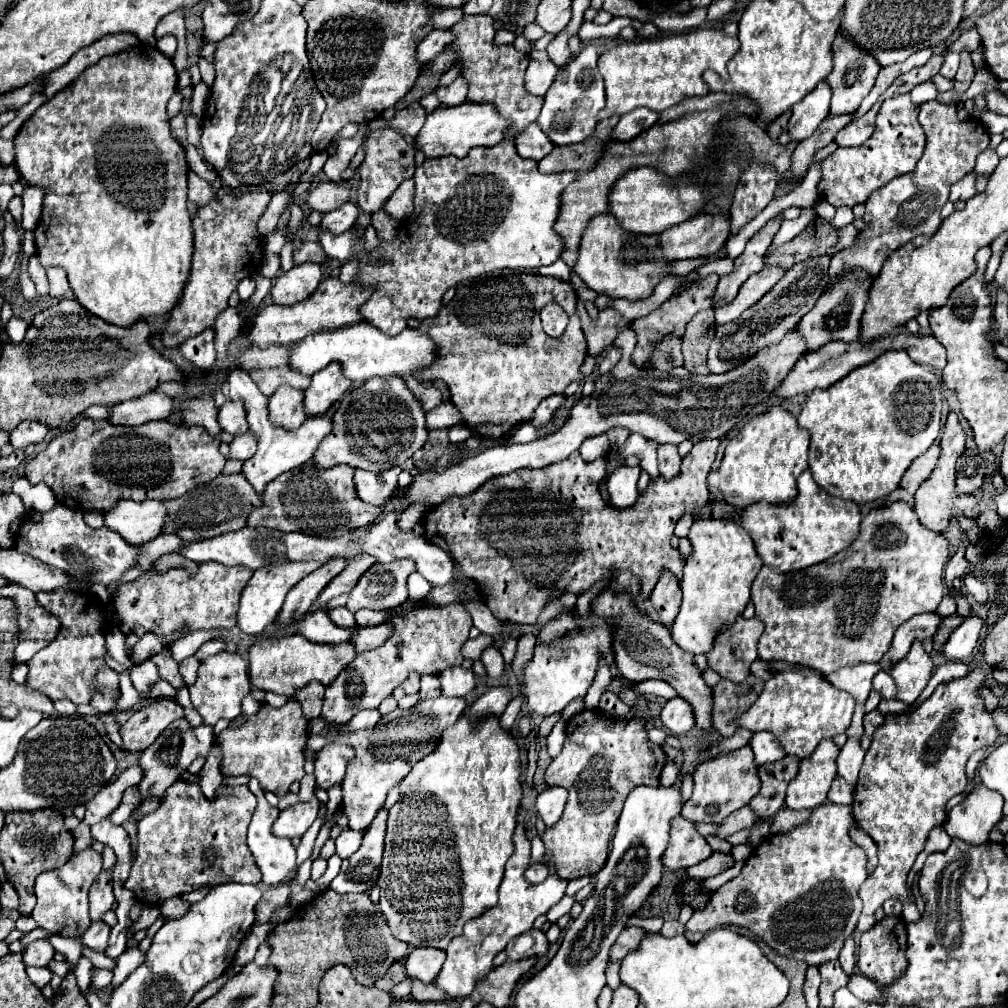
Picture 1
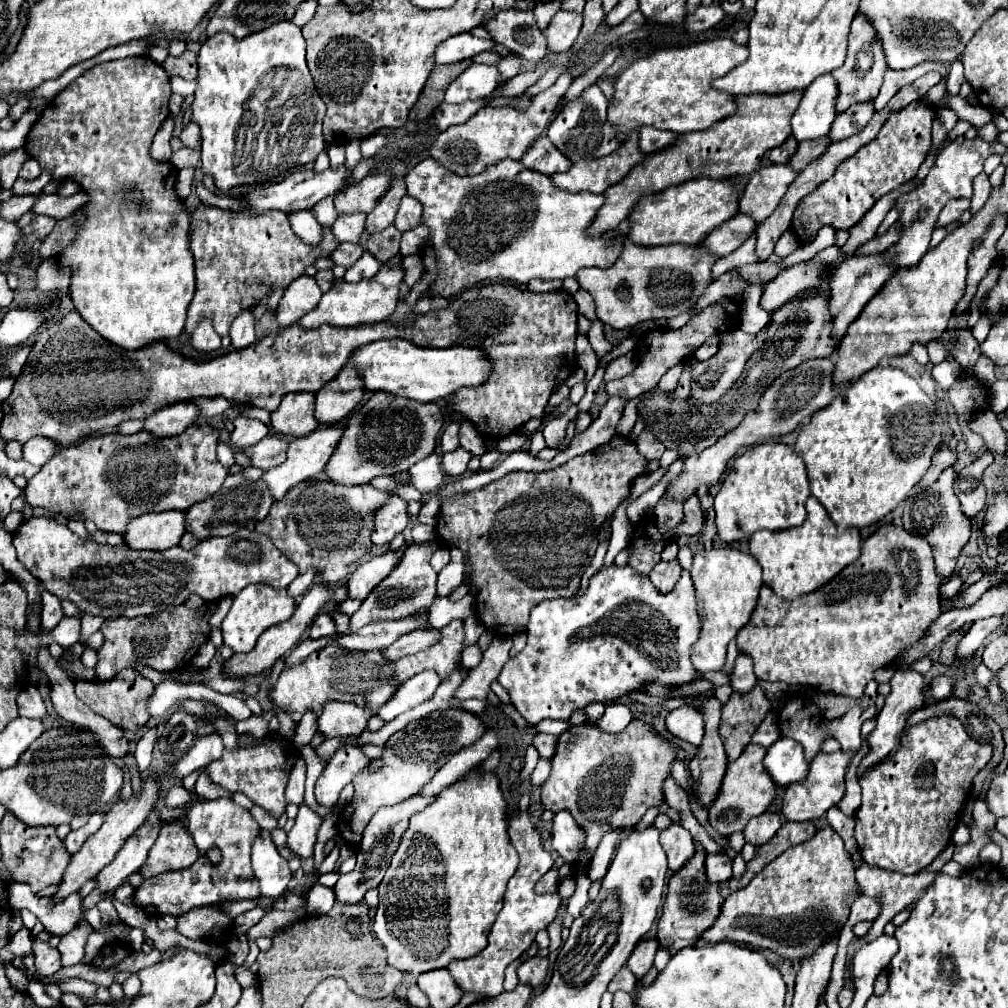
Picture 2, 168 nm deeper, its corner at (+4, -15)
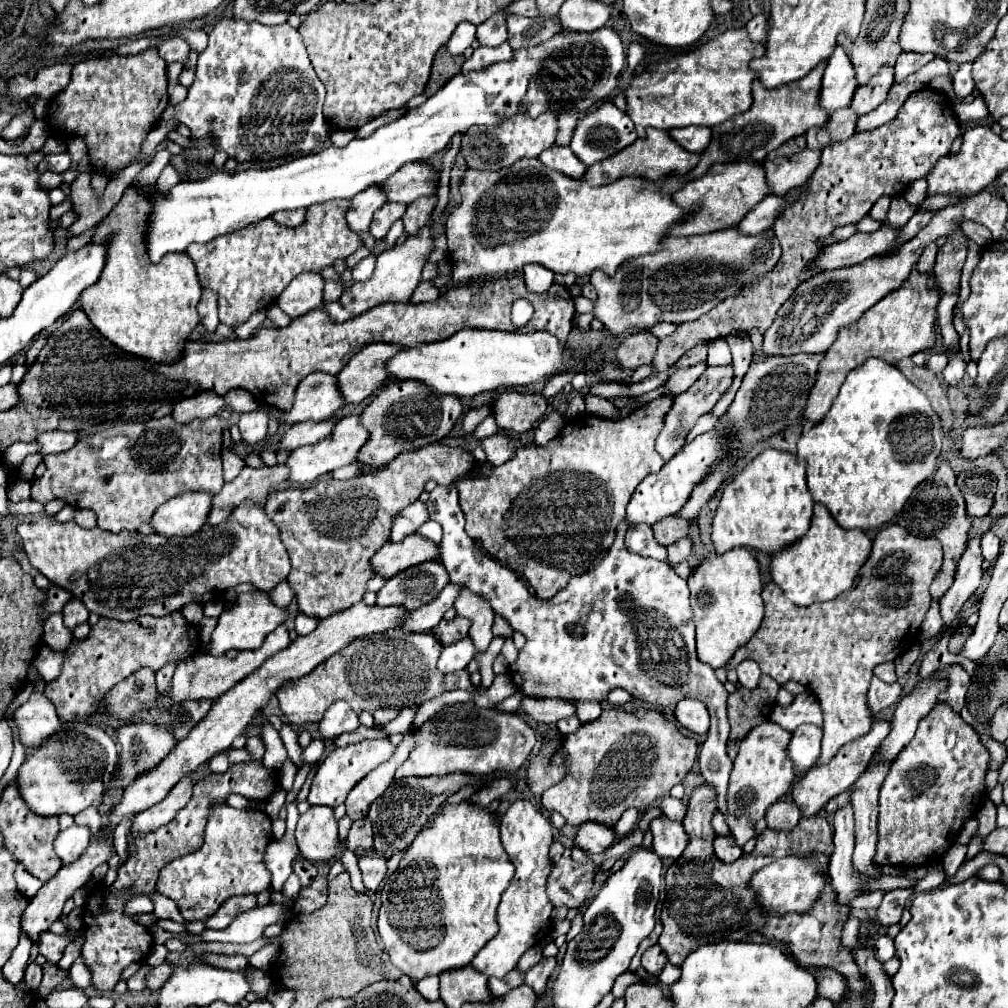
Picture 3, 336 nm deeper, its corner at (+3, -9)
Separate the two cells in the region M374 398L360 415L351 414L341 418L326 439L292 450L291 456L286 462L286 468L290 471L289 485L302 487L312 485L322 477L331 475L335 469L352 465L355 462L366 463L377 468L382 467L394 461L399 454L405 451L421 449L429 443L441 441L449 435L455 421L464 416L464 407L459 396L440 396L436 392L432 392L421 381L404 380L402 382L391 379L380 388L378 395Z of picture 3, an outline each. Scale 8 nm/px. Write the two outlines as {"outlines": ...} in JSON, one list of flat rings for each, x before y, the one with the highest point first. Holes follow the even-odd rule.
{"outlines":[[[394,380,386,382,360,414,360,423,370,431,370,437,359,450,359,463,382,467,405,452,421,449,449,435,464,407,459,396,440,396,421,381]],[[360,415,344,416,334,425,333,432,330,432,326,439,322,439,316,444,304,445,304,447,292,450,291,456,286,462,286,468,290,471,289,485,302,487,312,485,322,477,331,475,335,469,358,462,359,450,365,445,369,437,370,431,360,423]]]}

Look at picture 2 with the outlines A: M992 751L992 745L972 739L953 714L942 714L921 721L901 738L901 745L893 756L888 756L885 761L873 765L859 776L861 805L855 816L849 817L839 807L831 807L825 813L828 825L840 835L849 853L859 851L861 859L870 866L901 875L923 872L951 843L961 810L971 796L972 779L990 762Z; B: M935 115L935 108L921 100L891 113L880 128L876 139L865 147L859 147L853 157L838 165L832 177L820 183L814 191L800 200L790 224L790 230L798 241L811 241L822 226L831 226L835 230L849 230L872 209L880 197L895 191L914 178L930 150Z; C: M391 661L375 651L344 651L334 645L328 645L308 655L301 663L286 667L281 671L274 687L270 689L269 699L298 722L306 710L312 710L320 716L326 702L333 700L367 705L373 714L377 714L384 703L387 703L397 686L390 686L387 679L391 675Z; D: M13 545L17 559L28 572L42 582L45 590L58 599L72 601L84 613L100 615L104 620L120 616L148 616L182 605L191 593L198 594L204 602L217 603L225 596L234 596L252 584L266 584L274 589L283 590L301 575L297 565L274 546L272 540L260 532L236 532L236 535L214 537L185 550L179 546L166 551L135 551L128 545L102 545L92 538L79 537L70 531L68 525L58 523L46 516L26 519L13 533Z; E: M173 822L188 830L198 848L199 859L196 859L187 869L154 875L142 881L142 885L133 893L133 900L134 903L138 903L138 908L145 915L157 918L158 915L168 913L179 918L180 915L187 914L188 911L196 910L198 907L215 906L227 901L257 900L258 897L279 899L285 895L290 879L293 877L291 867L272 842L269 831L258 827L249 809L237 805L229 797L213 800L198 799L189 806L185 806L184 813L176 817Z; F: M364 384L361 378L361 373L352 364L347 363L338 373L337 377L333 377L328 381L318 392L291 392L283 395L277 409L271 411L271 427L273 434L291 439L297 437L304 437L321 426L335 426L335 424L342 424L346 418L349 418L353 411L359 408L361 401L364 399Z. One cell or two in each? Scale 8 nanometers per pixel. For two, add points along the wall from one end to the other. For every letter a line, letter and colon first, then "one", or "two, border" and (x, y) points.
A: two, border (855, 816), (854, 838), (859, 850)
B: one
C: one
D: one
E: two, border (261, 830), (254, 837), (250, 847), (251, 871), (258, 884), (261, 896)
F: two, border (315, 392), (313, 414), (319, 424)

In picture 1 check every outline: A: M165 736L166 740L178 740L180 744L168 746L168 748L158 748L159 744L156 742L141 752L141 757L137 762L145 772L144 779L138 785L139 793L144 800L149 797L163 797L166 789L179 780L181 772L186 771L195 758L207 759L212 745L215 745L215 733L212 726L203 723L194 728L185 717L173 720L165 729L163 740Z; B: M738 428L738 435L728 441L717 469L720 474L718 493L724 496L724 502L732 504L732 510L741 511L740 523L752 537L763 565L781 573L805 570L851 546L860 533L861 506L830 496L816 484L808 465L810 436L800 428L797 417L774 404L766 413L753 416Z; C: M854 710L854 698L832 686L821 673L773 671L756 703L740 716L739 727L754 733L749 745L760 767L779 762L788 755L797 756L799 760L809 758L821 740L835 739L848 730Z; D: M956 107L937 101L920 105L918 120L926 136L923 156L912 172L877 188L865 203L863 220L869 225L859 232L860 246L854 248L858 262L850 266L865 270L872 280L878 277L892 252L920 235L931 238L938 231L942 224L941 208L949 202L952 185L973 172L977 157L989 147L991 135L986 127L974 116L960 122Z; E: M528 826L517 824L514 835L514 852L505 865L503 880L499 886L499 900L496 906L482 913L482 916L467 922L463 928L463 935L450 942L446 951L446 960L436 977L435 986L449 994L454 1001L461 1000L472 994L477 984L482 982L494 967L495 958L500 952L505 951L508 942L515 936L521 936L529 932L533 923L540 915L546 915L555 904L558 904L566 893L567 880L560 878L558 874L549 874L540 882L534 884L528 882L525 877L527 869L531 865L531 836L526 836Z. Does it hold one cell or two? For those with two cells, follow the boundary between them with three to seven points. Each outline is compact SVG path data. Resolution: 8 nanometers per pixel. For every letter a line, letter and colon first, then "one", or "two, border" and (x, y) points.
A: one
B: two, border (808, 469), (796, 480), (796, 495), (791, 501), (780, 504), (754, 502), (741, 511)
C: two, border (754, 733), (760, 730), (769, 731), (788, 754)
D: one
E: one

